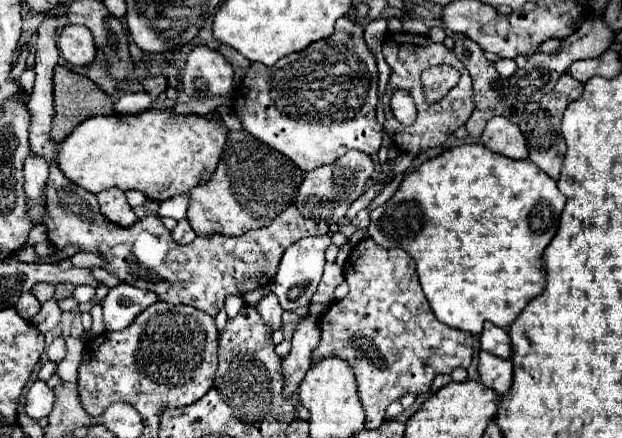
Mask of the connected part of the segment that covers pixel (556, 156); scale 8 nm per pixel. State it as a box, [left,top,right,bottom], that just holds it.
[520,73,584,179]

